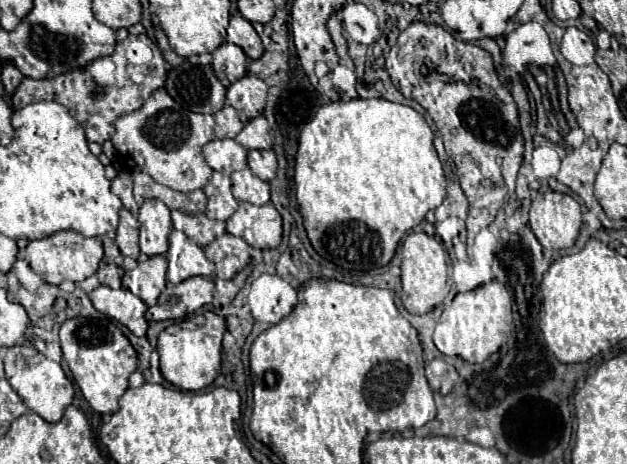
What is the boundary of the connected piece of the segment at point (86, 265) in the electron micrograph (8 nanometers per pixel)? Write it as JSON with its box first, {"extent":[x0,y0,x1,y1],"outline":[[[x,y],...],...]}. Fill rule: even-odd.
{"extent":[26,231,102,285],"outline":[[[58,231],[50,237],[30,241],[26,247],[26,261],[30,263],[32,271],[38,273],[46,283],[60,285],[66,279],[78,283],[94,275],[102,259],[102,253],[102,243],[98,239],[88,239],[76,231]]]}

